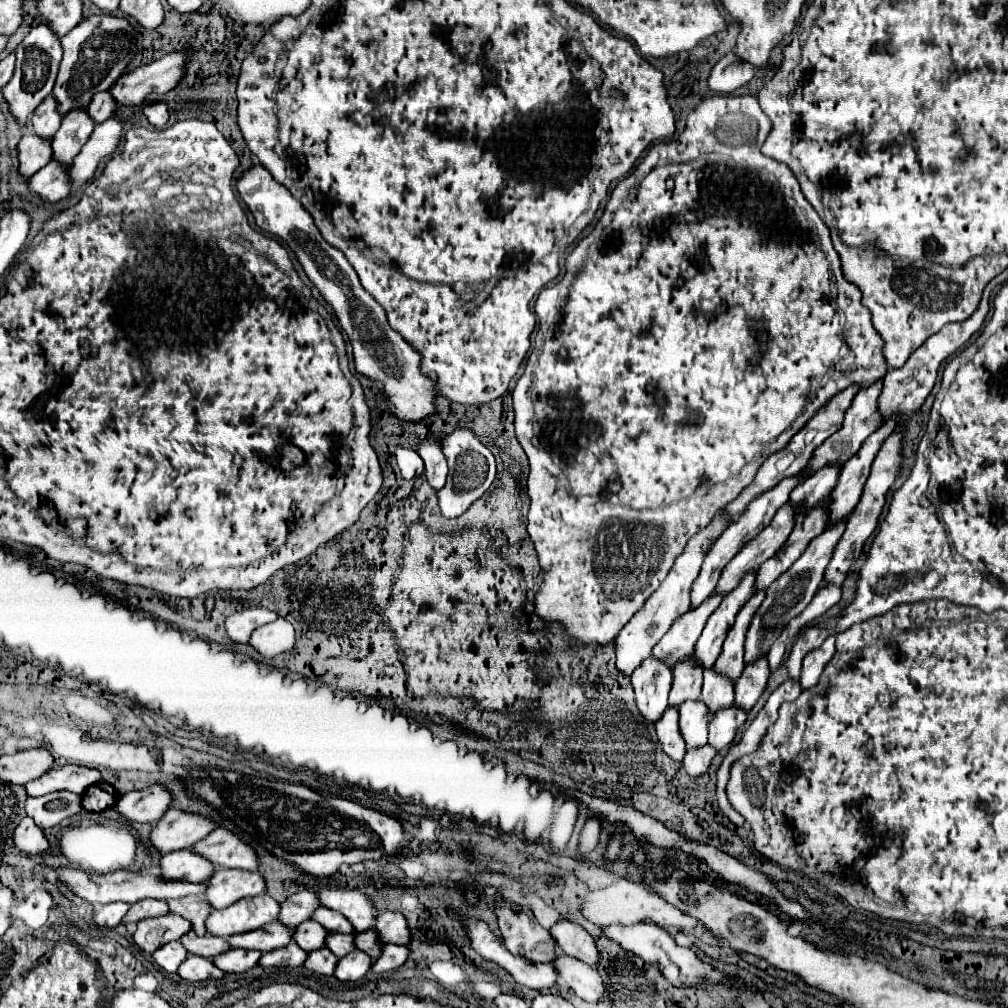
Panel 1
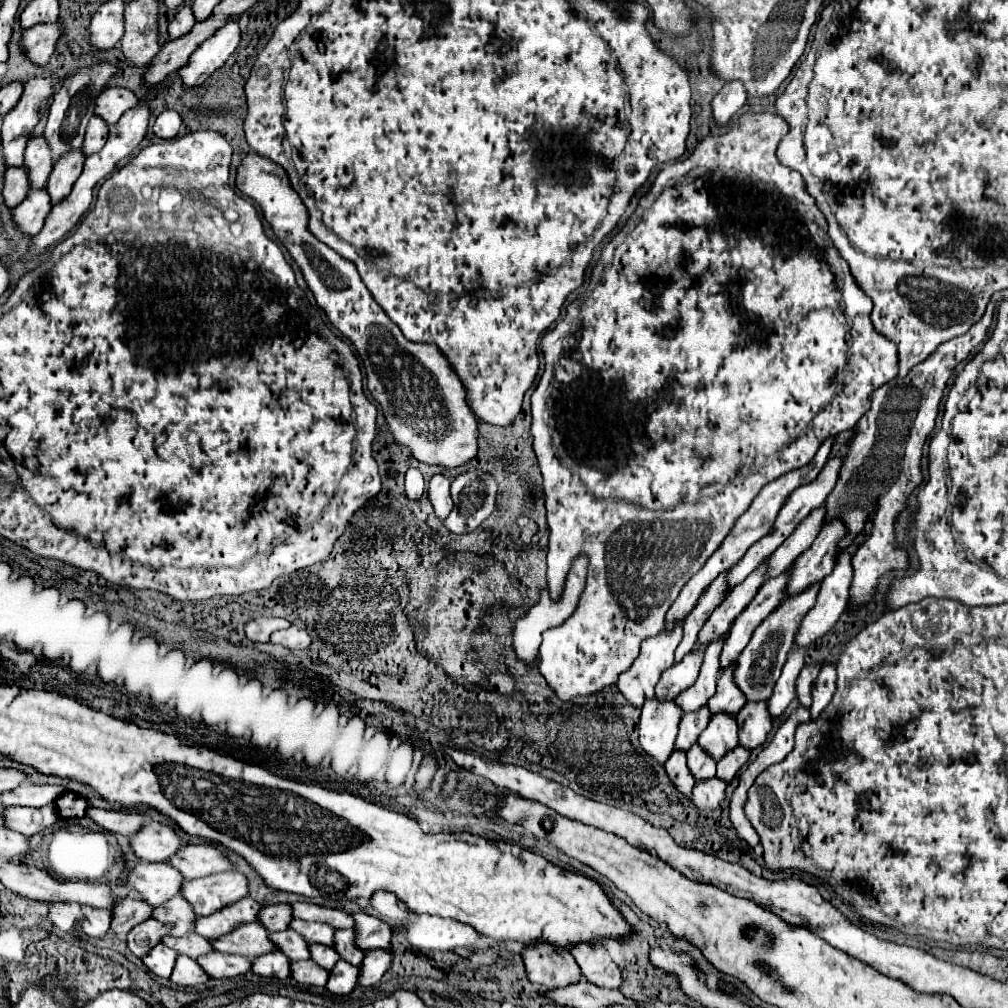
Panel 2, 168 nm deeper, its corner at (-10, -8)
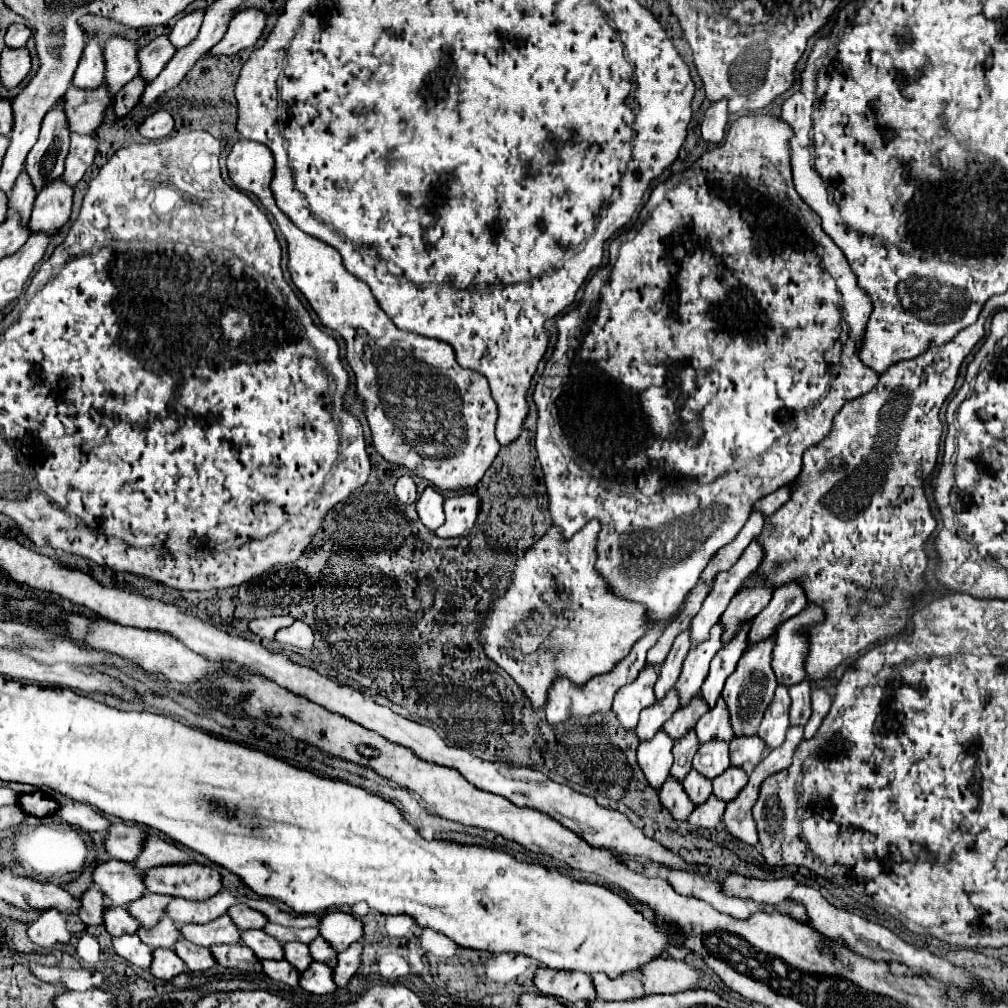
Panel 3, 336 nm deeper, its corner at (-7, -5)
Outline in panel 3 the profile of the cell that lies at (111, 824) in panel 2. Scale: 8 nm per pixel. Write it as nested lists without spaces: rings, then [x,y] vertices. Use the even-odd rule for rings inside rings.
[[[66,800],[62,804],[62,808],[58,808],[56,816],[64,818],[68,824],[86,830],[86,832],[108,832],[110,830],[110,820],[104,818],[102,814],[98,814],[92,806],[88,804],[80,804],[74,800]]]

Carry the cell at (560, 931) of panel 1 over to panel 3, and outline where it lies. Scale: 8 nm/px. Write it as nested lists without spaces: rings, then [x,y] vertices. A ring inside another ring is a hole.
[[[594,972],[592,982],[600,1000],[634,1000],[644,996],[642,984],[634,980],[632,974],[620,974],[616,978],[610,978],[604,972]]]

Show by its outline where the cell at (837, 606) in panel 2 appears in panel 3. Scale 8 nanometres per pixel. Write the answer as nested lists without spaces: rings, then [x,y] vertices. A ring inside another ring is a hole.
[[[808,604],[800,614],[792,616],[780,626],[772,654],[772,668],[776,672],[778,684],[792,686],[806,678],[804,664],[810,652],[808,628],[824,622],[824,618],[826,614],[820,604]]]

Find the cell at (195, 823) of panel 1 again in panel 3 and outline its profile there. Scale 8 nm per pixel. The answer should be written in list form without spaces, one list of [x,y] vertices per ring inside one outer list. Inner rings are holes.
[[[114,822],[108,836],[106,836],[106,852],[112,854],[116,860],[124,862],[134,862],[146,842],[146,832],[138,828],[138,824],[124,824],[124,822]]]

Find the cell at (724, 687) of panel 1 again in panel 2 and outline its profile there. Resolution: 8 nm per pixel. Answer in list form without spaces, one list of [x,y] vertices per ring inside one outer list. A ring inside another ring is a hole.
[[[719,713],[711,717],[707,729],[699,737],[699,747],[707,751],[715,761],[723,759],[727,751],[733,751],[737,747],[737,723],[733,715]]]

